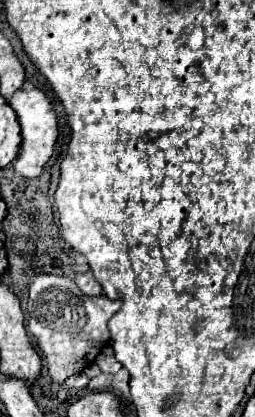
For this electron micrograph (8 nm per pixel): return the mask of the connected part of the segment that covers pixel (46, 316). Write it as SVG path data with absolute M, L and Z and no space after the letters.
M36 274L30 284L30 296L28 296L28 330L38 342L40 354L46 358L48 374L54 382L64 382L68 376L82 372L86 366L94 362L94 358L102 352L102 348L110 340L110 332L106 328L106 322L118 312L122 306L120 300L110 300L108 296L88 296L80 292L80 288L64 276L52 276L52 274Z

